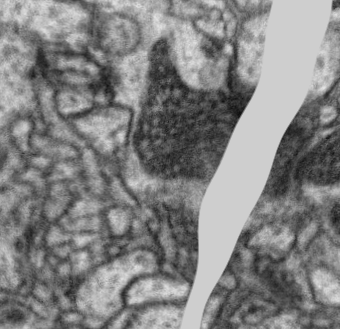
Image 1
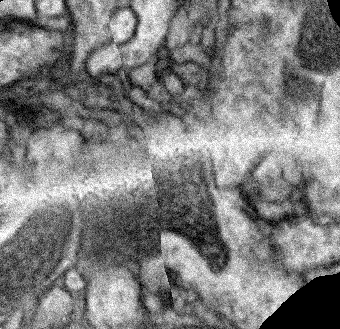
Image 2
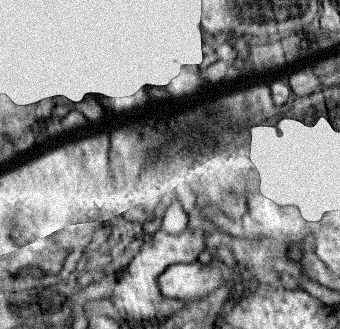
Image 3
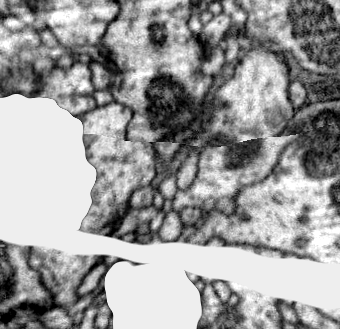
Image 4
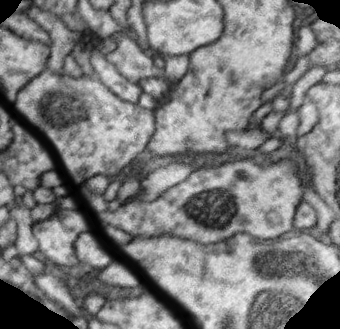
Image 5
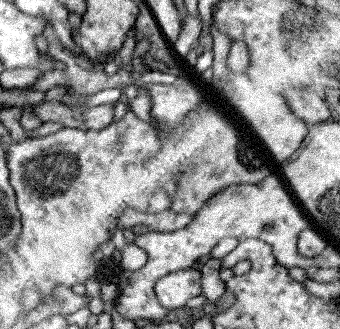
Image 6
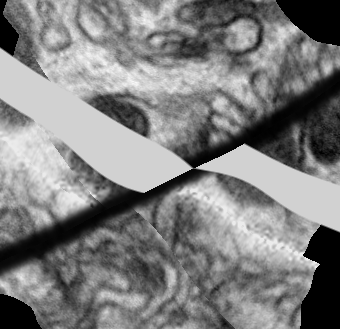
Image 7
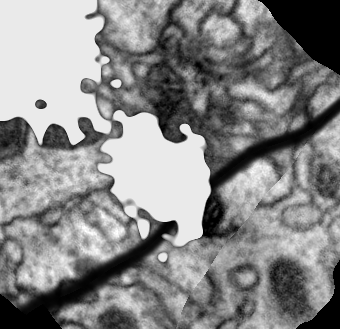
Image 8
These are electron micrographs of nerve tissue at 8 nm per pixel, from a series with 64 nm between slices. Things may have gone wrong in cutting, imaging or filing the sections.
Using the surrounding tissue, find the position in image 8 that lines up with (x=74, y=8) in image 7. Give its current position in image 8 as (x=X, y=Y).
(x=213, y=303)

